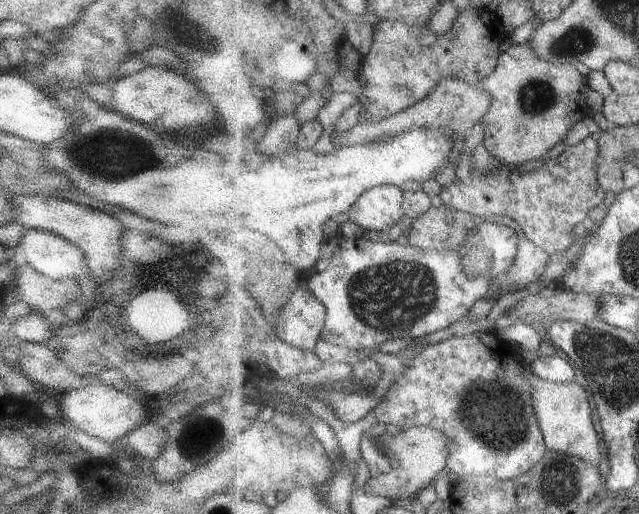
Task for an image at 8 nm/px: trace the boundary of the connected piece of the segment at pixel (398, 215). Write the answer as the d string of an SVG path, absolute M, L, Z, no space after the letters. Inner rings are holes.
M392 184L373 187L353 204L348 215L354 223L363 227L365 232L377 231L385 235L406 215L405 191L402 190L401 186Z

